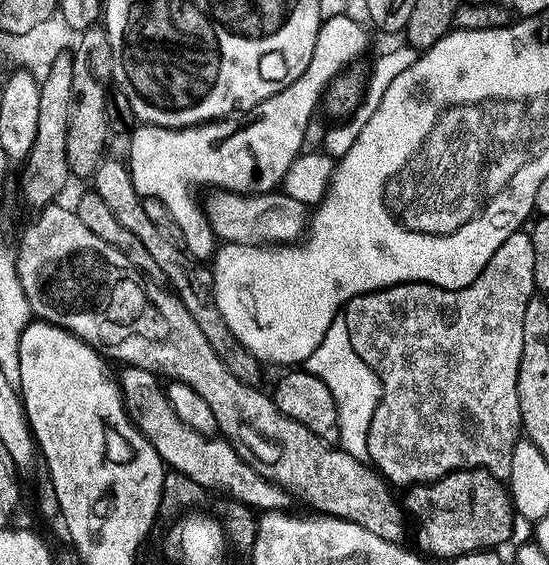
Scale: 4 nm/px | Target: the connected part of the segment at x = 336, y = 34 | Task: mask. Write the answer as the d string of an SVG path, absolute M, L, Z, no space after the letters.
M334 16L323 23L316 50L312 54L312 62L308 70L288 90L268 98L260 106L243 116L225 121L214 121L210 124L200 124L196 127L172 129L139 125L131 133L130 160L128 167L136 192L143 200L151 202L156 200L166 204L170 216L174 219L176 227L182 231L181 243L185 251L189 252L195 260L203 262L213 261L216 255L216 237L206 219L203 205L193 199L193 186L212 186L221 191L234 192L238 195L262 195L277 192L283 187L288 170L292 170L292 162L296 162L303 155L306 144L306 131L310 128L310 119L314 111L319 111L325 94L331 84L347 71L366 52L370 44L370 36L350 16Z

